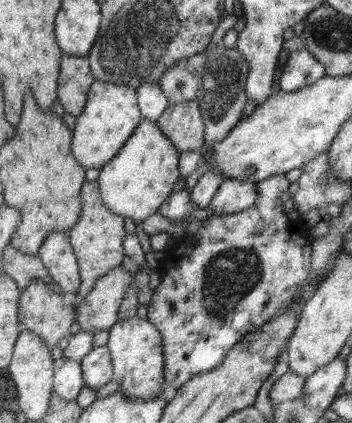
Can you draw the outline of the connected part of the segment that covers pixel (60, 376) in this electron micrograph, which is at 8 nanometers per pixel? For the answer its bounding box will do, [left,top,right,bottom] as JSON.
[53,360,84,401]

